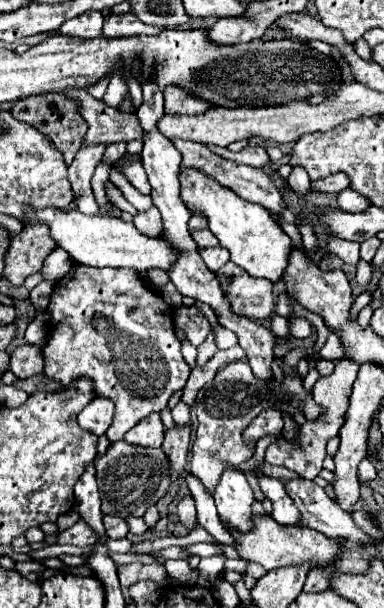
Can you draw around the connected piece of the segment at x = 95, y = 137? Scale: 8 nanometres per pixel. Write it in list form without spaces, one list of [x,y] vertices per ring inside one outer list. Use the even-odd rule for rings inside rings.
[[[63,92],[71,100],[79,100],[79,112],[87,116],[87,136],[83,144],[111,144],[143,138],[143,130],[135,114],[123,114],[101,100],[83,92]]]

